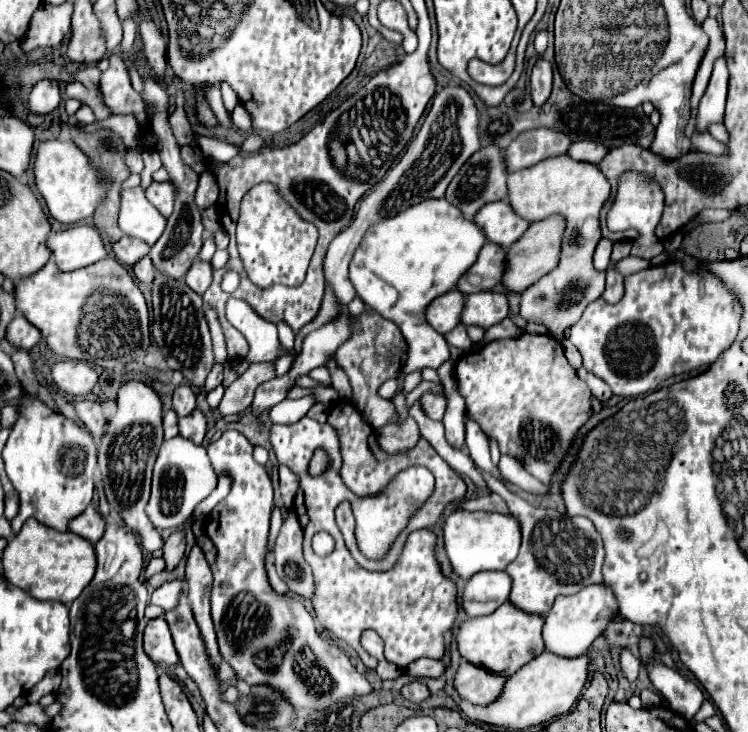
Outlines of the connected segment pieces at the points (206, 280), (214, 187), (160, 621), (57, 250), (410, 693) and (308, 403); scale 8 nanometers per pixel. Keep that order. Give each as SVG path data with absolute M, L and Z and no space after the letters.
M196 259L192 263L192 269L188 269L186 273L186 283L190 289L194 289L198 295L204 295L204 291L210 287L212 283L212 265L210 261L202 261L202 259Z
M205 171L200 175L198 188L195 193L195 203L200 209L208 209L215 206L219 197L219 188L216 178L210 171Z
M156 617L148 621L146 631L144 631L144 651L156 665L158 663L166 663L166 665L178 663L178 655L176 655L170 629L164 617Z
M76 225L52 233L48 237L48 247L54 253L56 265L64 271L88 267L108 255L98 229L90 225Z
M414 681L414 683L408 683L408 685L404 685L404 687L402 687L402 695L404 695L404 699L408 699L408 701L412 701L412 703L420 705L422 701L426 701L426 699L428 699L430 691L428 691L428 687L426 687L424 683Z
M302 397L302 399L284 399L282 403L278 403L276 407L270 409L268 413L268 419L272 423L294 423L294 421L300 421L308 409L316 403L316 397Z

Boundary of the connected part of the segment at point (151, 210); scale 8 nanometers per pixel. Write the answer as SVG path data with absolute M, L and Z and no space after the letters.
M142 187L124 189L118 227L124 235L138 237L152 247L166 227L166 217L146 199Z

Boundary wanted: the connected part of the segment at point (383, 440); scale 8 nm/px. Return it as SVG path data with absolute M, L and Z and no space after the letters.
M406 417L402 423L394 423L394 425L386 425L382 429L376 431L380 447L386 453L398 453L398 451L406 451L410 447L416 445L416 441L420 439L418 433L418 425L412 417Z

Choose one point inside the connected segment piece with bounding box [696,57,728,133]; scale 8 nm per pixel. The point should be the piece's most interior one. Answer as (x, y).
(711, 109)

